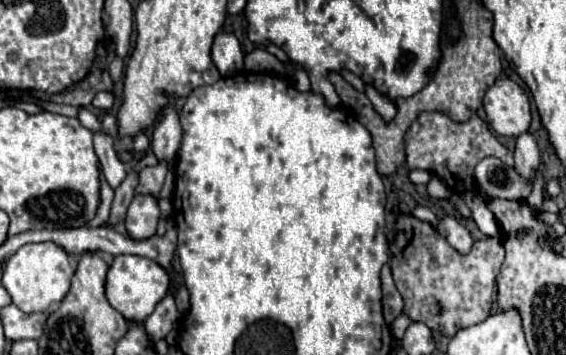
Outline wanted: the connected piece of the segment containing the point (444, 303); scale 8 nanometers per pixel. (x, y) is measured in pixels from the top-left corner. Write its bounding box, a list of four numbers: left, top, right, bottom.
[390,213,504,337]

